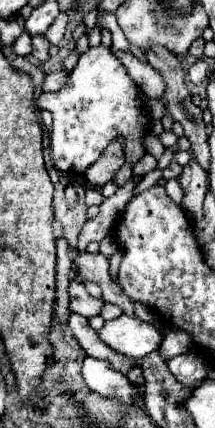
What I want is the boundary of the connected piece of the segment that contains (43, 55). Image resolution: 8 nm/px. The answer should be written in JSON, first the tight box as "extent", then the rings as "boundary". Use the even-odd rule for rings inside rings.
{"extent":[30,34,50,62],"boundary":[[[32,34],[30,36],[32,38],[32,46],[34,46],[34,50],[32,50],[32,56],[38,60],[38,62],[44,62],[44,60],[48,60],[48,48],[50,48],[50,42],[48,42],[48,38],[44,36],[44,34]]]}

